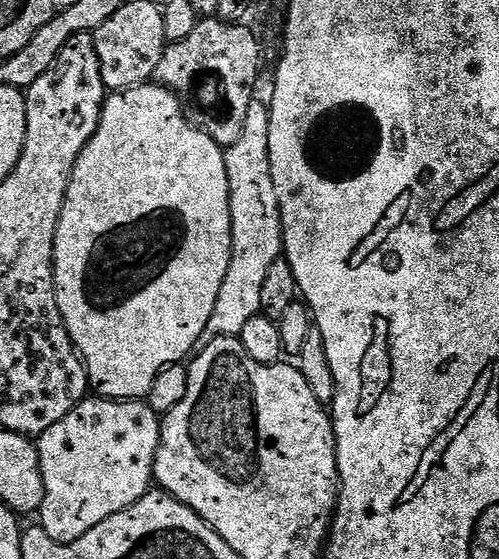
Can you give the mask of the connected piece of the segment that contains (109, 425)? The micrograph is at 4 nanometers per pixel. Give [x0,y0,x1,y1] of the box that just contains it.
[37,396,162,542]

